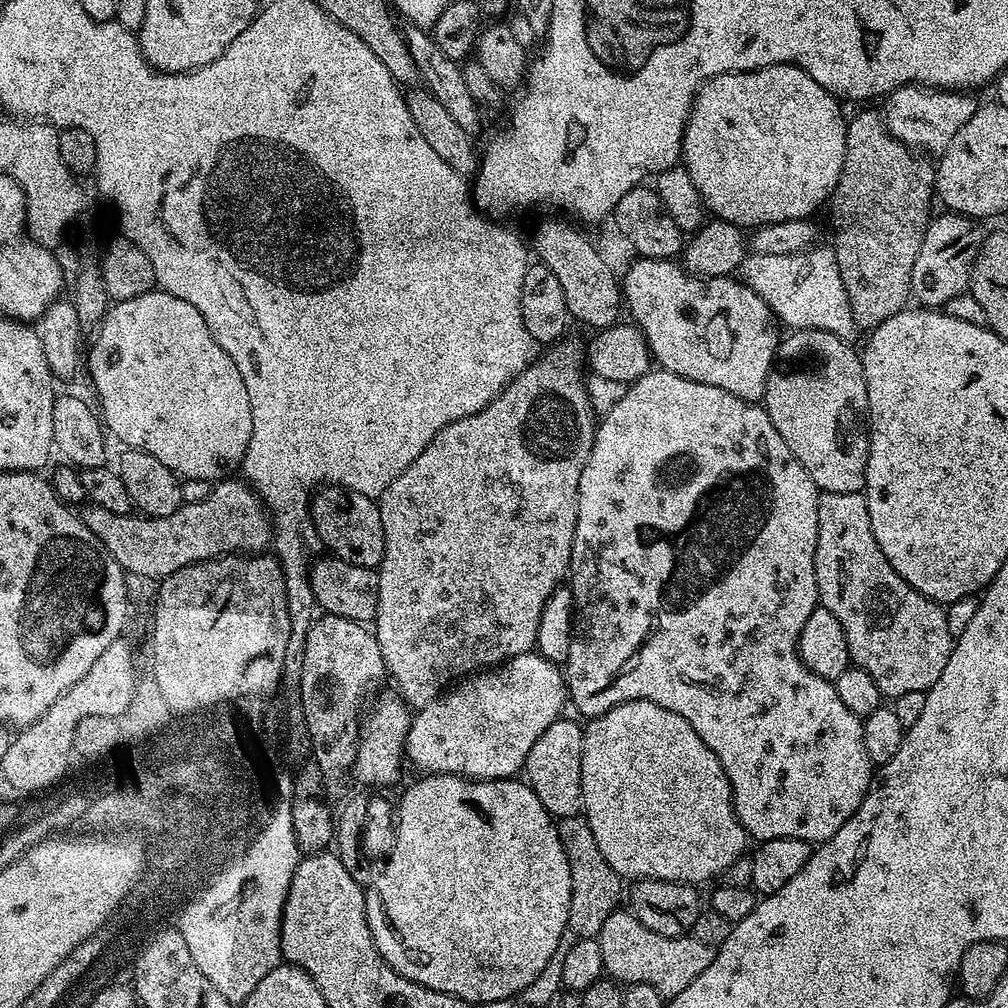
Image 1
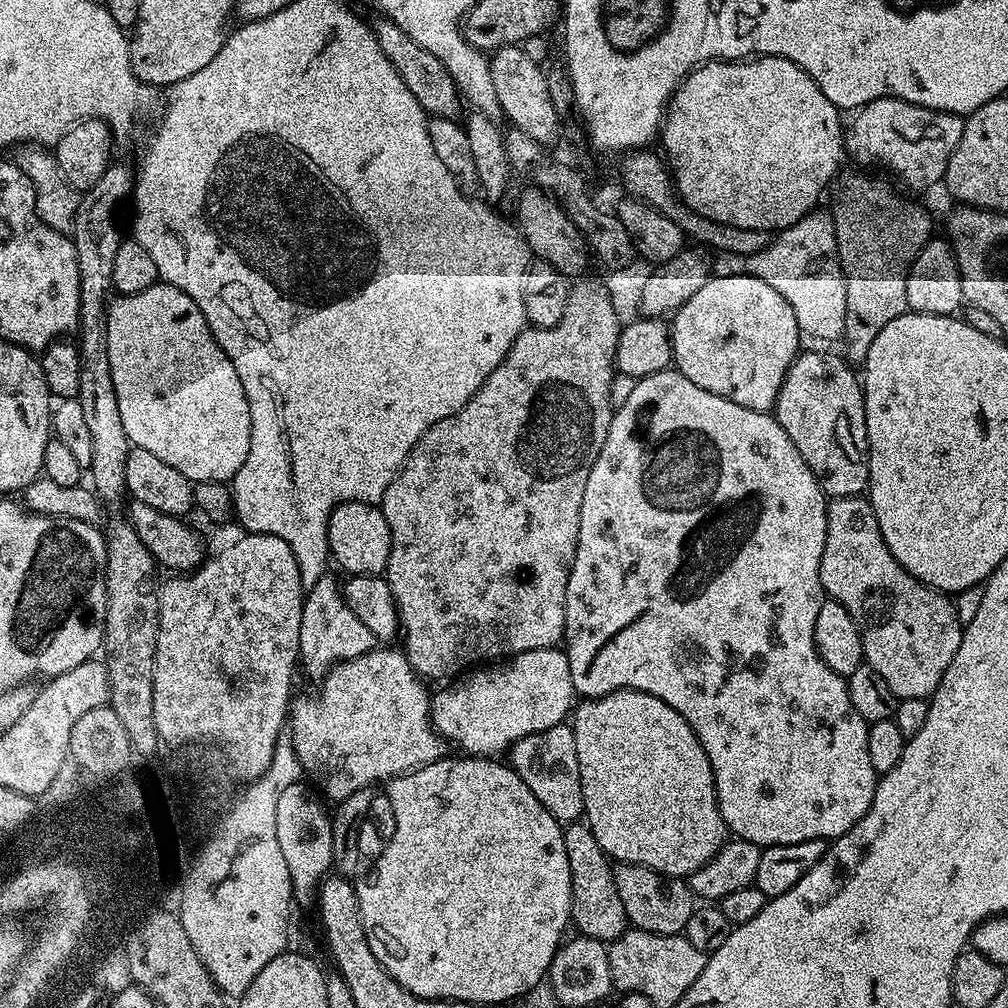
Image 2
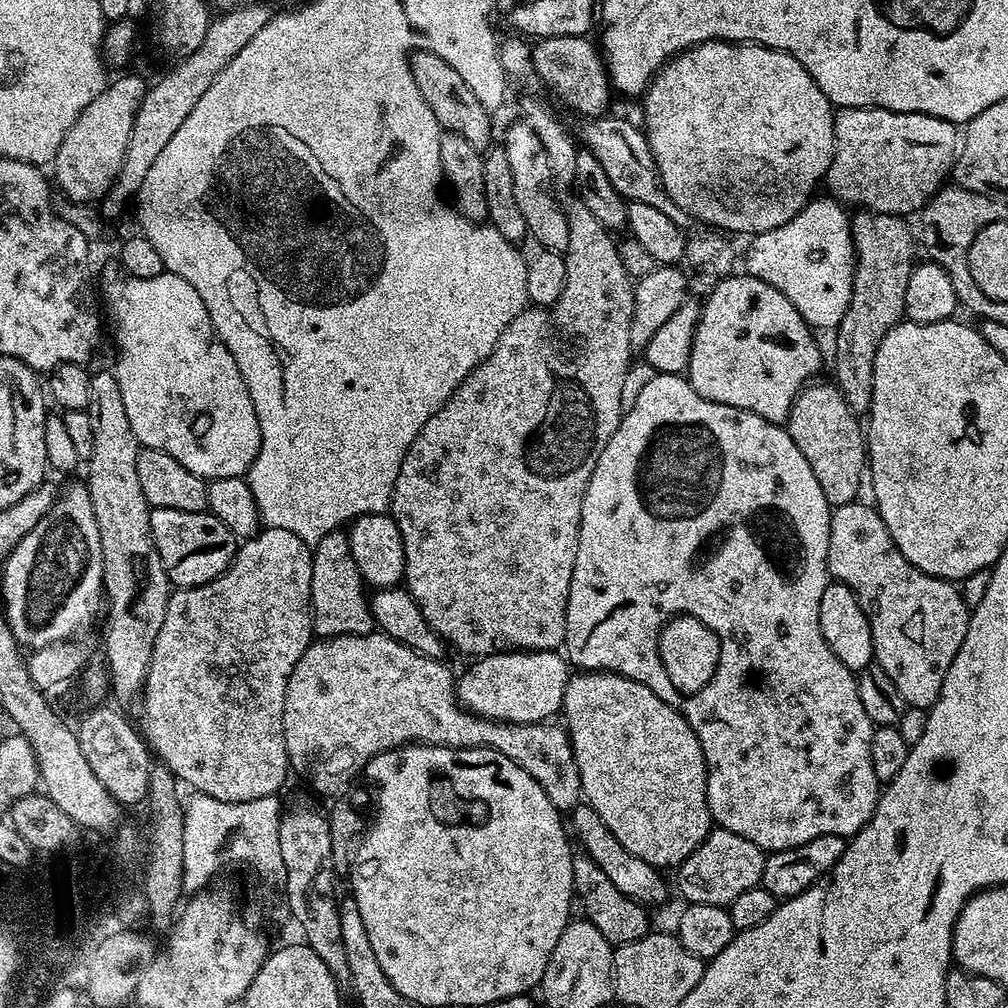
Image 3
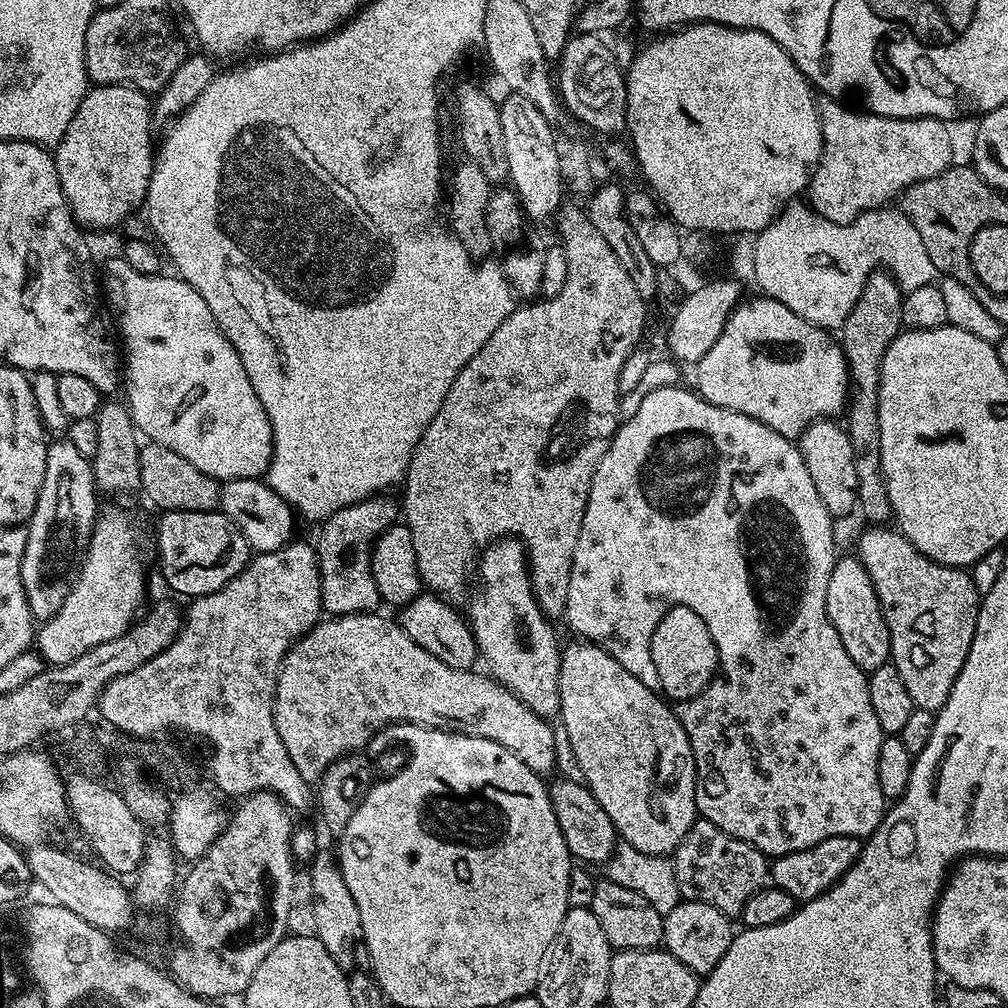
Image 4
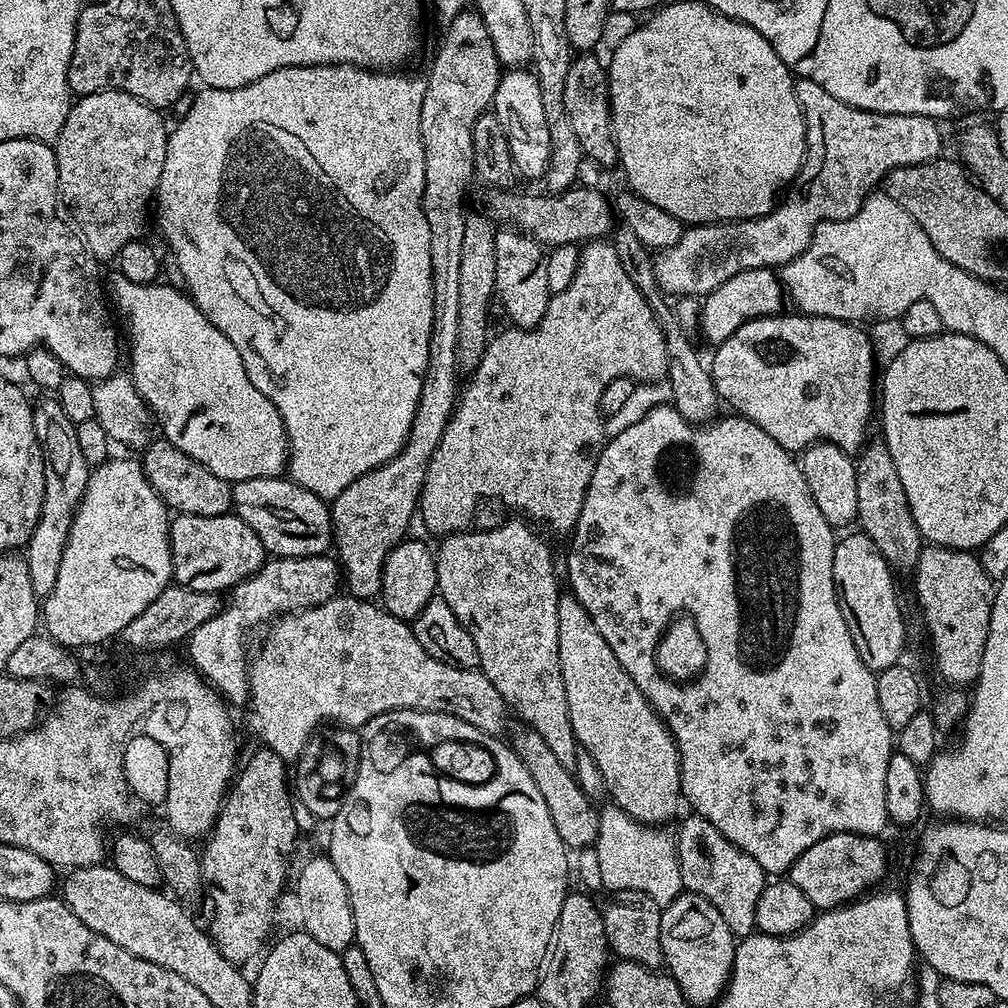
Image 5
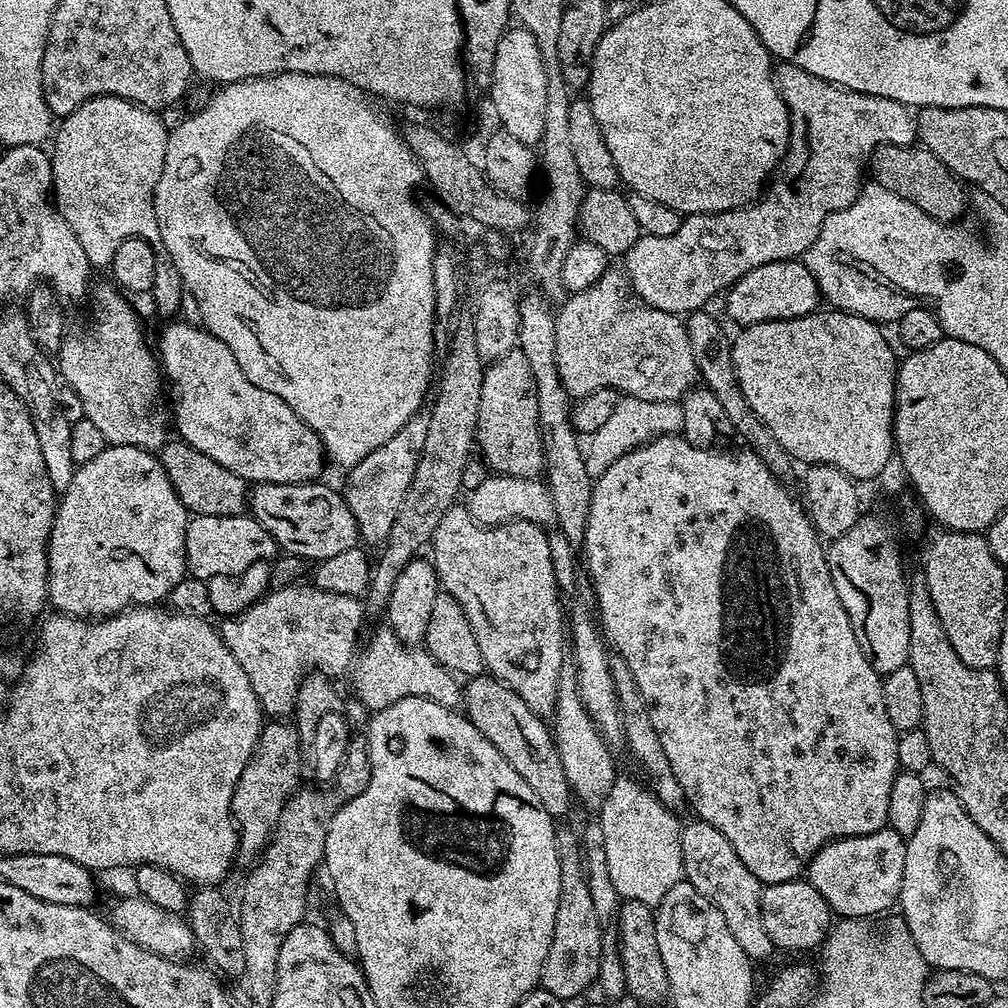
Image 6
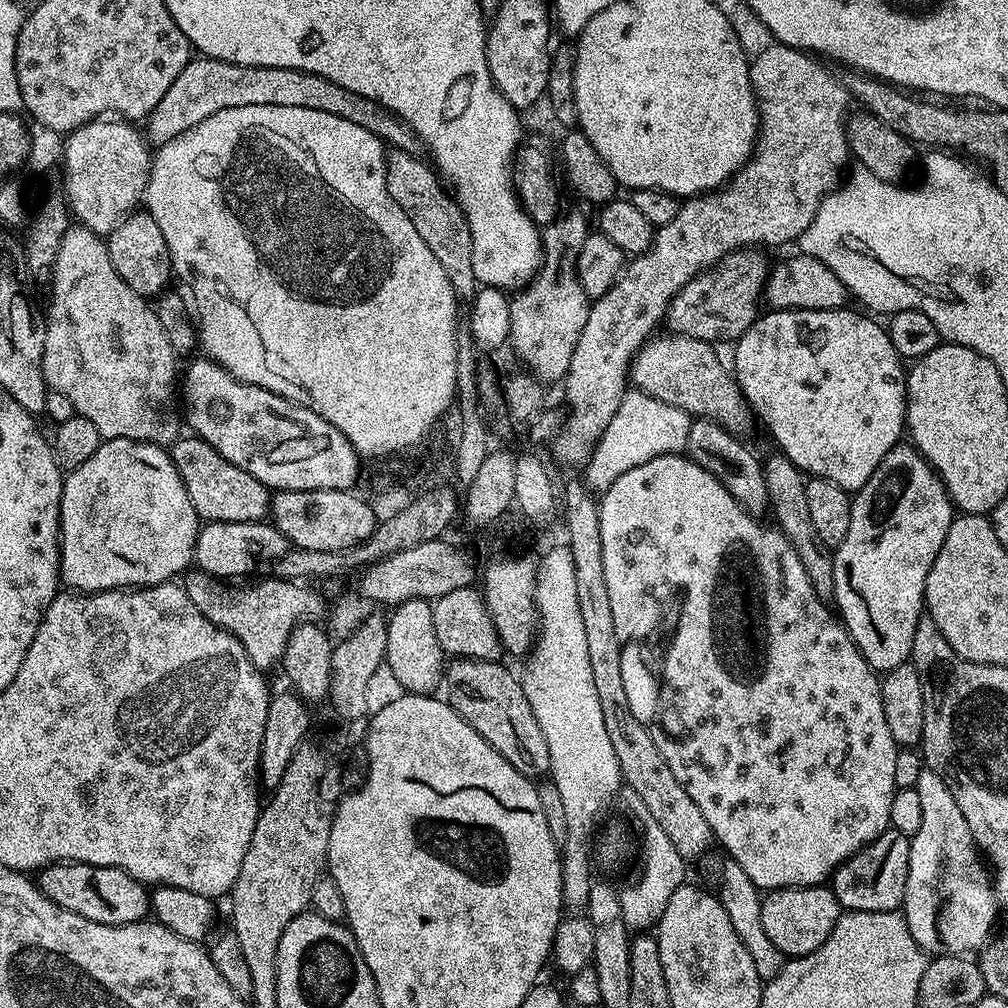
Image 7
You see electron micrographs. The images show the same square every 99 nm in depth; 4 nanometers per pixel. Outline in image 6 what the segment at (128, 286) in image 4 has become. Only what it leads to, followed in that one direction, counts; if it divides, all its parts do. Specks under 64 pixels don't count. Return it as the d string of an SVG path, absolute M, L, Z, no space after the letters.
M168 322L164 329L160 332L160 348L158 344L158 363L162 369L163 375L172 383L172 392L170 388L170 412L174 417L174 428L178 431L179 439L185 440L194 450L198 450L202 454L206 454L206 458L214 458L214 462L218 462L218 466L226 466L226 470L230 470L234 474L238 474L246 482L255 482L256 484L306 484L317 479L316 476L323 470L326 465L326 453L324 444L318 438L318 434L306 422L302 422L302 418L298 418L298 414L294 414L294 410L290 410L290 406L286 406L286 402L282 402L282 398L278 398L278 394L270 394L270 390L262 390L262 386L254 386L254 382L250 382L250 378L246 378L246 374L242 374L242 370L238 366L238 358L234 358L234 354L230 354L230 346L226 346L226 342L222 342L218 338L214 338L214 334L210 334L208 329L203 326L192 324L172 324L176 322Z

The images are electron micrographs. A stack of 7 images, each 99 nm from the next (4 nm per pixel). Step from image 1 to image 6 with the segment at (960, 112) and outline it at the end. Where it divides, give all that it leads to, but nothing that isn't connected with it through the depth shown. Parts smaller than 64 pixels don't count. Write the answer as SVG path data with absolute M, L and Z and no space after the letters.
M777 63L774 79L780 97L786 102L792 123L788 152L778 169L778 175L767 185L766 194L745 208L684 216L674 234L642 234L638 242L634 242L634 246L630 246L630 250L622 257L623 271L637 300L651 308L661 308L664 312L689 314L703 309L711 296L718 295L720 291L721 295L750 270L766 266L766 262L803 257L808 248L814 246L826 218L838 210L846 210L846 206L858 198L877 144L912 146L917 143L916 118L913 109L907 104L831 84L794 64Z

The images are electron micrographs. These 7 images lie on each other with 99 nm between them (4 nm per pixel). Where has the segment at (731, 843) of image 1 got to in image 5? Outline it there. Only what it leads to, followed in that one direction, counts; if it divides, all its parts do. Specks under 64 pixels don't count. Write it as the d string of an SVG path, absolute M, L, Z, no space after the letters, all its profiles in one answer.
M571 594L559 597L558 606L558 658L561 659L562 682L565 683L569 722L573 727L576 743L592 755L604 784L608 787L611 803L617 804L638 822L664 826L668 819L682 808L680 790L680 751L668 725L650 706L648 699L634 686L634 678L622 670L622 662L614 658L614 650L606 646L606 638L598 634L598 626L582 602Z

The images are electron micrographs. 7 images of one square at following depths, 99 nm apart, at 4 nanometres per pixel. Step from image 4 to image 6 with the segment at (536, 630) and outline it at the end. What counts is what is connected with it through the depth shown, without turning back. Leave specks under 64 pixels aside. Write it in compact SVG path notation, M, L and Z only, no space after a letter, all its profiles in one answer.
M453 504L440 518L430 542L437 581L443 591L450 593L459 602L469 618L479 649L482 650L485 669L497 680L510 686L530 706L530 710L545 720L557 713L564 640L566 644L566 628L562 626L558 600L560 591L554 578L548 537L549 533L543 527L526 520L481 526L465 505Z

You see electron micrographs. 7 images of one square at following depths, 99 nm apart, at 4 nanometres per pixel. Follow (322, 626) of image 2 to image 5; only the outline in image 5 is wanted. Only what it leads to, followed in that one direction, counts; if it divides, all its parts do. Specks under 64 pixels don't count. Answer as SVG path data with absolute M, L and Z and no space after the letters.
M465 10L456 13L447 23L448 33L444 36L444 45L440 53L432 60L432 69L424 80L424 97L420 111L422 126L422 146L426 154L426 182L422 190L422 214L426 214L426 226L430 226L430 268L432 270L432 289L434 290L434 318L428 343L428 361L422 378L422 394L418 398L418 406L414 412L414 422L410 426L410 434L398 454L390 458L382 466L354 478L342 494L331 501L332 538L334 556L342 573L342 584L347 595L358 596L362 600L379 597L380 583L384 573L384 563L394 545L405 539L408 527L418 512L420 491L426 478L426 470L438 442L442 442L442 434L446 430L448 420L452 417L453 407L458 399L458 383L456 370L458 361L456 351L462 337L458 326L458 301L460 291L460 263L462 262L462 237L466 226L466 207L464 195L468 192L468 183L474 180L474 122L492 108L492 99L498 90L498 82L502 75L502 65L494 50L494 42L486 30L486 22L482 22L479 12Z

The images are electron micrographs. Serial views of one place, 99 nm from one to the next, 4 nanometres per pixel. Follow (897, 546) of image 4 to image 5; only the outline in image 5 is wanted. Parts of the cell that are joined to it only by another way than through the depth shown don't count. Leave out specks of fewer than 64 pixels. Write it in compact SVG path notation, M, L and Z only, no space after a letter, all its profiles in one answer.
M939 546L921 547L915 576L916 600L924 611L937 670L952 683L949 685L971 685L980 673L982 650L990 630L990 610L996 597L994 581L982 570L979 555Z

